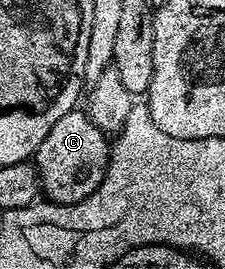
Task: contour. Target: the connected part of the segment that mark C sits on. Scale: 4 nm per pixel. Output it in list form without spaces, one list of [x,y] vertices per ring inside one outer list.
[[[75,110],[64,114],[64,118],[60,118],[60,122],[56,122],[52,130],[48,130],[48,138],[40,142],[36,153],[36,167],[38,176],[42,179],[42,192],[45,199],[55,204],[75,204],[91,196],[100,186],[100,182],[104,182],[104,174],[110,165],[112,144],[111,141],[106,140],[109,140],[107,133],[101,132],[90,121],[85,111]]]

